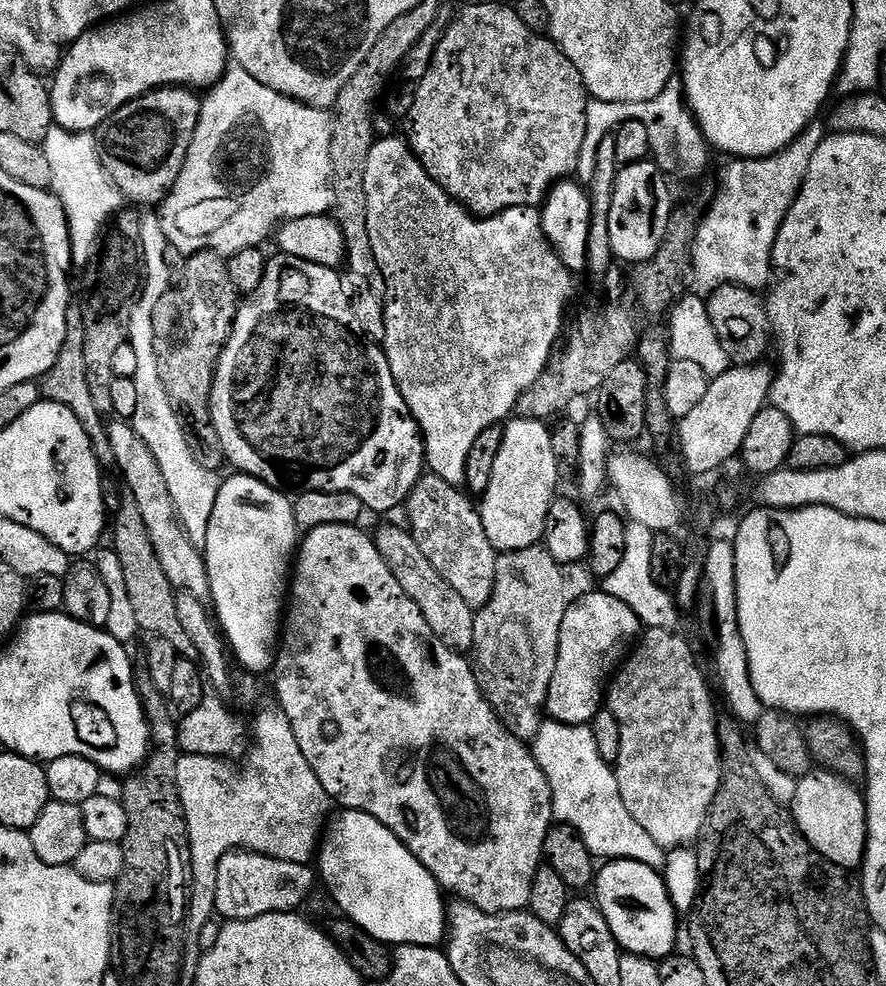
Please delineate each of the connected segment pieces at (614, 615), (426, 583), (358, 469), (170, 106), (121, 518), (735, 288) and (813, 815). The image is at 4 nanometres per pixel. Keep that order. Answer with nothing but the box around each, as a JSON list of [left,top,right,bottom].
[[546,590,641,725],[374,524,476,654],[212,256,426,513],[98,86,201,206],[110,496,200,661],[707,284,773,366],[790,770,868,870]]

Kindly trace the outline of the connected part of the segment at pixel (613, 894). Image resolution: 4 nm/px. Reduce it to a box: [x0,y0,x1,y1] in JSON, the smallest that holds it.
[594,860,678,962]

